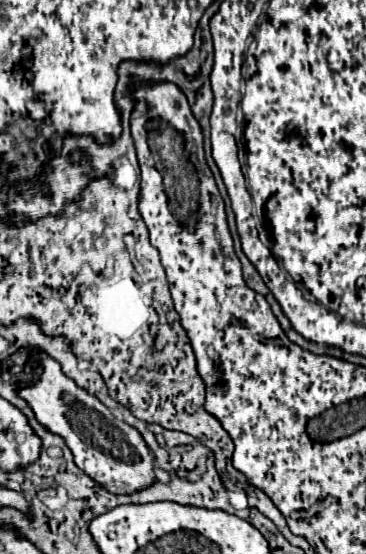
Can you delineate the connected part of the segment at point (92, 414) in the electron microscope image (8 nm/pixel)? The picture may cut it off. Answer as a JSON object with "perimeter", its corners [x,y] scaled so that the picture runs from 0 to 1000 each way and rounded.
{"perimeter":[[[109,641],[109,652],[115,677],[93,695],[55,706],[60,720],[71,720],[98,745],[98,756],[180,796],[202,818],[208,839],[290,886],[311,894],[355,894],[404,883],[426,868],[421,818],[393,800],[383,778],[306,753],[301,738],[180,681],[142,644]]]}

